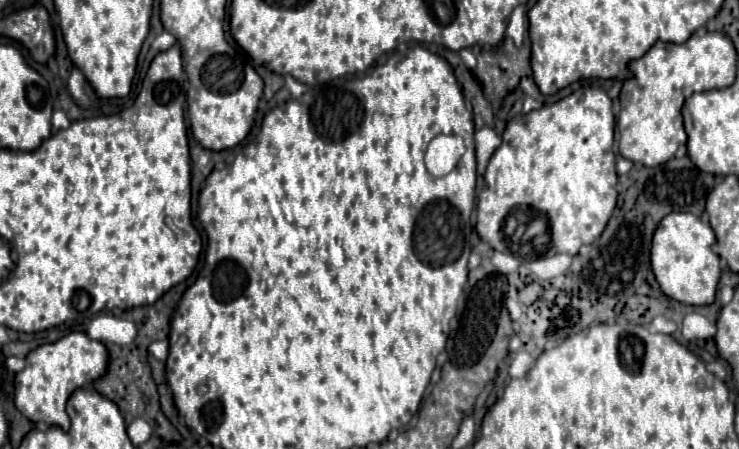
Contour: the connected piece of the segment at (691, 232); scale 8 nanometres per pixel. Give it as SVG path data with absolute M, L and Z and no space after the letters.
M688 212L668 214L654 232L650 262L660 284L660 290L682 304L706 306L714 304L716 288L720 282L720 258L714 252L716 234L698 216Z

